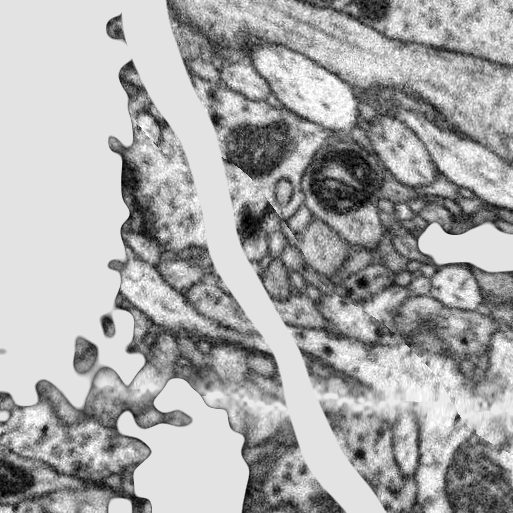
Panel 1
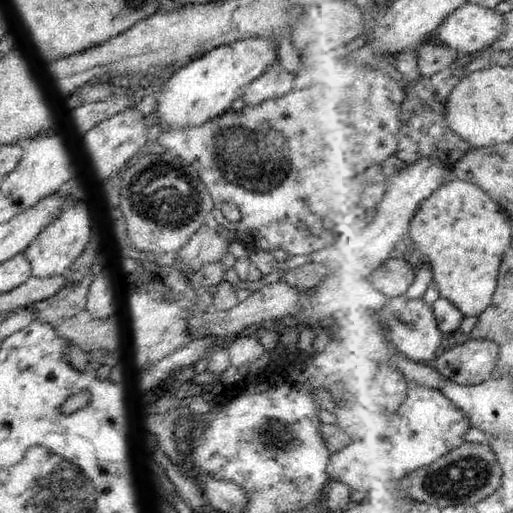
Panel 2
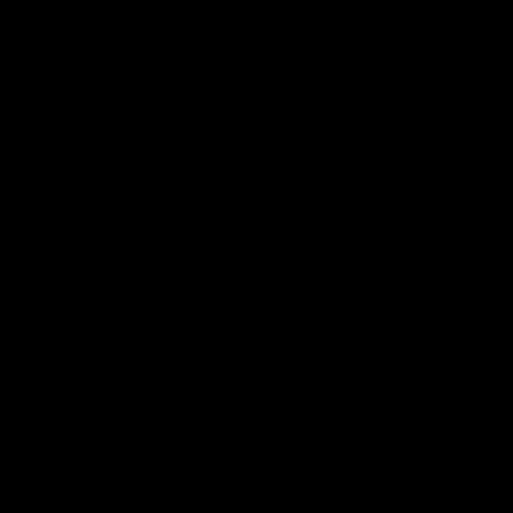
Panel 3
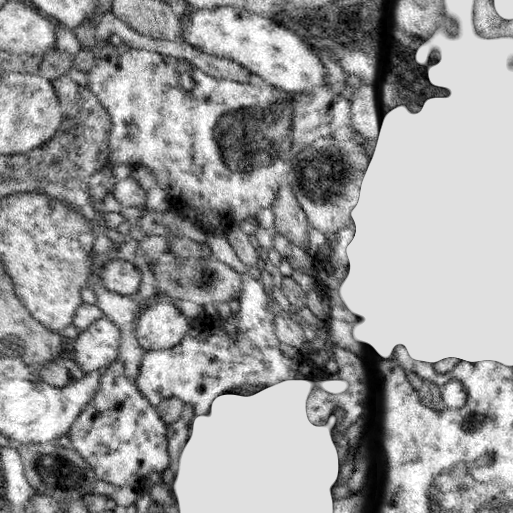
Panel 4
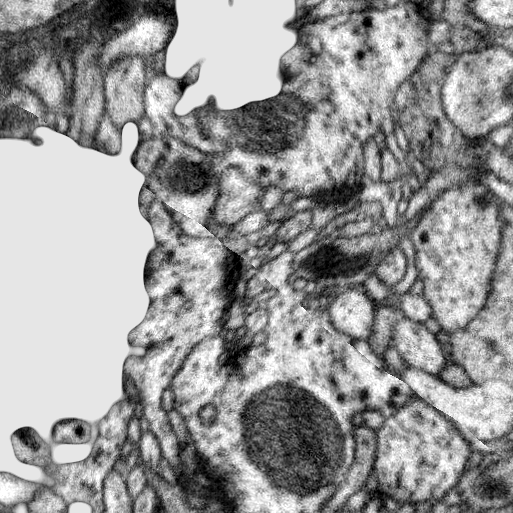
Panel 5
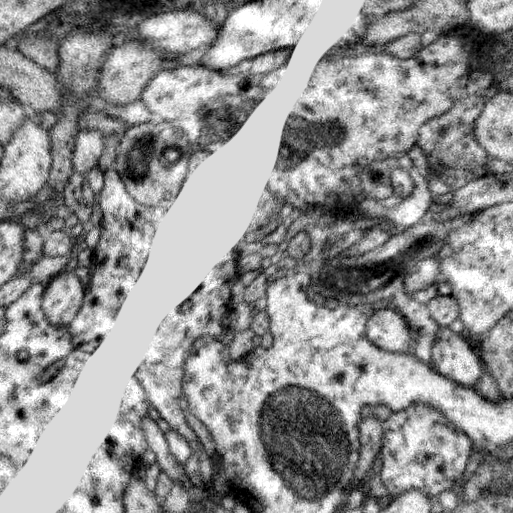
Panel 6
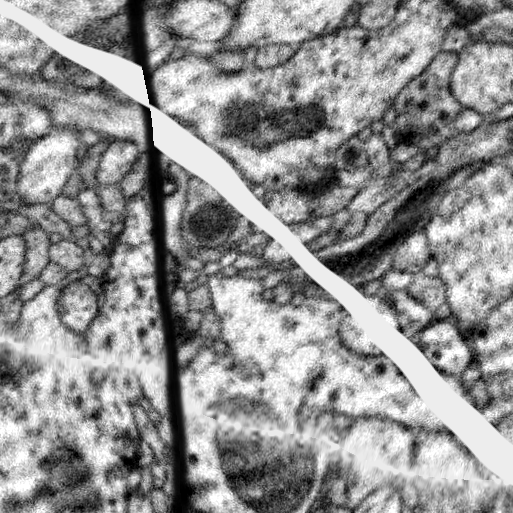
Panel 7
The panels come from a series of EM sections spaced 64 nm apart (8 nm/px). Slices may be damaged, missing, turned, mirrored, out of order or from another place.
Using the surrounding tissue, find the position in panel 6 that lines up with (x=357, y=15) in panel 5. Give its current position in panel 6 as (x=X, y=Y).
(x=383, y=62)

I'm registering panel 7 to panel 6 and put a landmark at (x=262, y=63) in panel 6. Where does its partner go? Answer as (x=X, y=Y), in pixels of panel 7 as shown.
(x=266, y=58)

